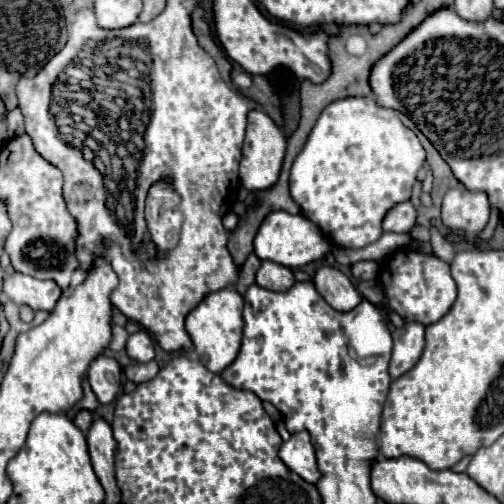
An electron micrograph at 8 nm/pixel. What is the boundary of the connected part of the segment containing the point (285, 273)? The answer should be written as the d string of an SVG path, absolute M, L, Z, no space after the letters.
M262 262L262 266L256 272L256 284L266 288L266 290L274 290L274 292L284 292L290 290L294 286L294 274L290 268L276 264L276 262Z

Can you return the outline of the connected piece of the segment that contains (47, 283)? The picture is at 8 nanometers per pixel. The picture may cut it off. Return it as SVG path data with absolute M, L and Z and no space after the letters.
M14 272L4 278L4 292L14 300L18 306L26 304L32 310L46 310L50 312L62 290L52 280L36 280L32 276L24 276L20 272Z

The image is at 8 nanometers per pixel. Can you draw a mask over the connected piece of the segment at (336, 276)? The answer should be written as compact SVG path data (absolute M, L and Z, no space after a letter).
M320 266L314 274L314 286L316 290L324 296L324 300L334 308L334 310L352 310L354 306L360 304L362 296L358 290L352 286L346 274L342 274L334 266Z

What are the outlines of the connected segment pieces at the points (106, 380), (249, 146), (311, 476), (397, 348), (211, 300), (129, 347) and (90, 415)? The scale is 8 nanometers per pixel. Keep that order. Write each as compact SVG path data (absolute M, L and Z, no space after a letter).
M98 356L88 368L88 380L100 404L110 404L116 400L120 392L120 378L122 378L120 364L108 356Z
M250 110L248 114L248 128L246 140L242 148L242 162L240 162L240 180L246 190L266 190L276 184L280 166L286 152L286 138L282 130L274 124L274 120L262 110Z
M298 432L292 434L288 442L280 446L280 460L300 478L306 482L316 484L320 478L320 472L316 468L316 456L314 456L314 446L310 442L308 432Z
M408 322L404 328L394 330L394 350L390 360L390 376L398 378L406 374L420 358L424 350L424 326Z
M222 288L212 294L206 294L202 302L188 314L186 330L194 342L194 350L204 362L204 366L216 374L220 374L226 366L230 366L240 350L244 318L242 318L244 298L234 288Z
M144 330L130 334L128 344L126 344L126 352L136 362L150 362L154 358L154 342L152 342L150 334Z
M78 410L72 422L74 422L74 424L76 424L84 434L86 434L86 432L90 430L92 422L94 422L94 412L90 412L90 410Z

